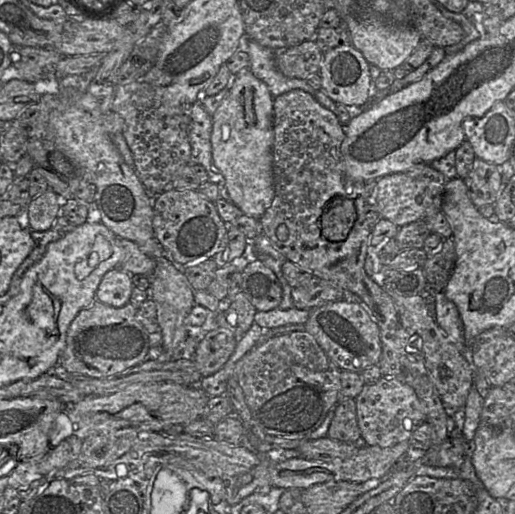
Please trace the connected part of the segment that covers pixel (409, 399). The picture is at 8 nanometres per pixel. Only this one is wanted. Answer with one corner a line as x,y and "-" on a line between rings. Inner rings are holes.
382,376
376,384
364,386
355,402
357,422
361,432
361,443
366,446
389,448
401,442
409,441
413,432
425,421
423,407
413,388
395,378

